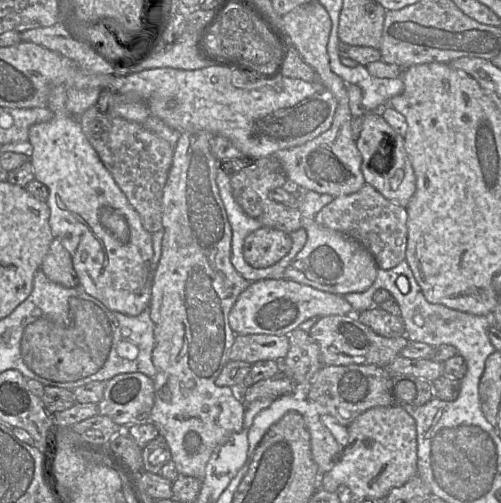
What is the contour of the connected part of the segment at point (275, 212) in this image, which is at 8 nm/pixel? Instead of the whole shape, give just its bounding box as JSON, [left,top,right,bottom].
[230,156,302,234]

